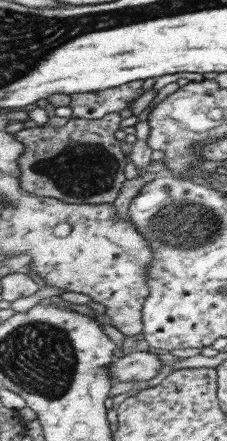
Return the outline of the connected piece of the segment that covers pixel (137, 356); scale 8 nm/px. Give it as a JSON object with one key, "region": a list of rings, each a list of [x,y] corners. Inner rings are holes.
{"region":[[[131,351],[124,355],[111,367],[110,375],[117,381],[152,380],[160,376],[164,370],[164,362],[157,353]]]}

